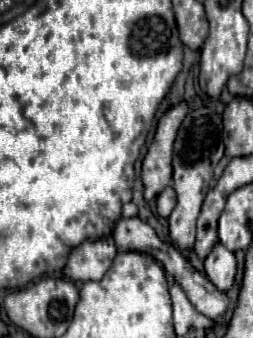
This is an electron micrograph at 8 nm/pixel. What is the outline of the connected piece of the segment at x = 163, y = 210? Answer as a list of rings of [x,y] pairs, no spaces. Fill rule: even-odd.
[[[168,185],[166,189],[162,189],[156,197],[156,211],[162,217],[168,217],[172,213],[172,209],[176,207],[176,191]]]

